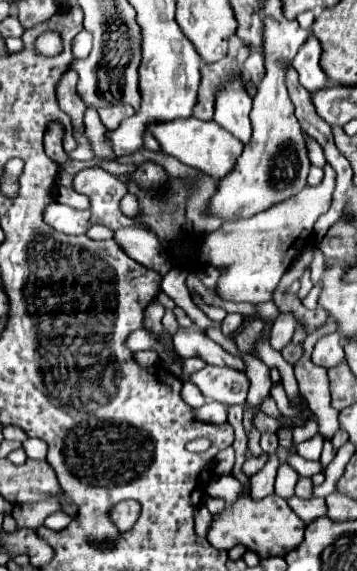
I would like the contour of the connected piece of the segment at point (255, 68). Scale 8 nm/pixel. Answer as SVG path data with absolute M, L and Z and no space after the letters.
M252 51L252 53L248 55L248 59L244 61L244 69L246 69L250 81L252 81L254 85L258 85L260 79L264 77L264 57L260 55L260 51Z

